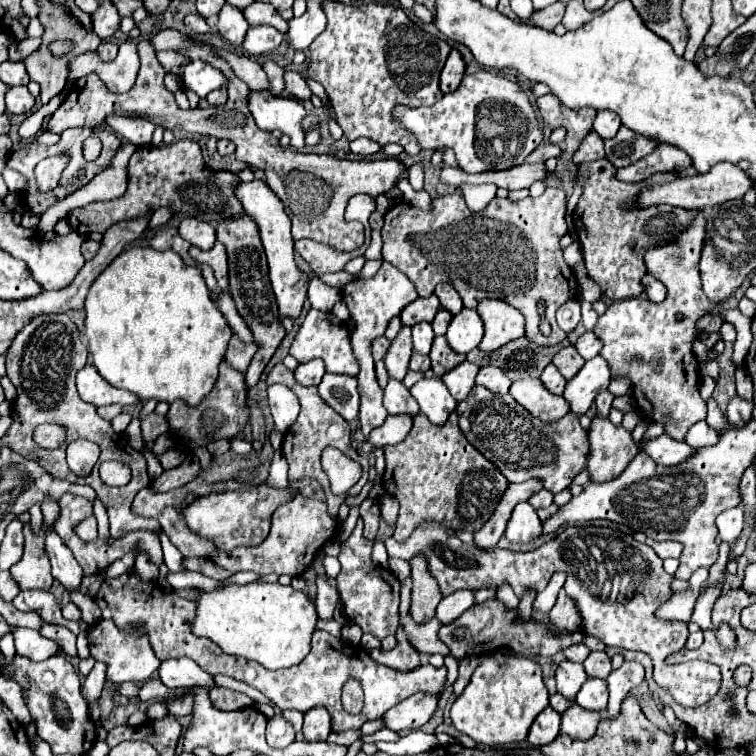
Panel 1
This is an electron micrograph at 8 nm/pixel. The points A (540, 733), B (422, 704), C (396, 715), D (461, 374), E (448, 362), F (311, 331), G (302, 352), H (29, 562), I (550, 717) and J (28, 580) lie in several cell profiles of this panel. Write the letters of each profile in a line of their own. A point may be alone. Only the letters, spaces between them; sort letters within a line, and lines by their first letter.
A I
B C
D
E
F G
H J

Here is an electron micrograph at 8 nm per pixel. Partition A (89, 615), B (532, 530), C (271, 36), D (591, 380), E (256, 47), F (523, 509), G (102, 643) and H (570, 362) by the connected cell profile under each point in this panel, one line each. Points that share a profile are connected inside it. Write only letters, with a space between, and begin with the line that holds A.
A
B F
C E
D
G
H

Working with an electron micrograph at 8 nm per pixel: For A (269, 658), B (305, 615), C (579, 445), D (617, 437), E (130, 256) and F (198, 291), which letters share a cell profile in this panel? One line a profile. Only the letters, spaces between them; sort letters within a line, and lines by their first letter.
A B
C
D
E F

